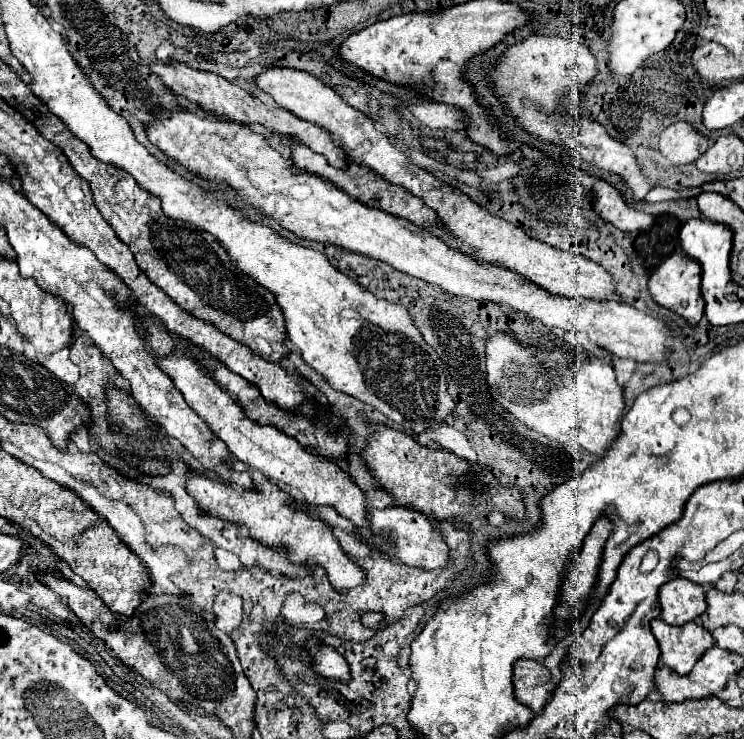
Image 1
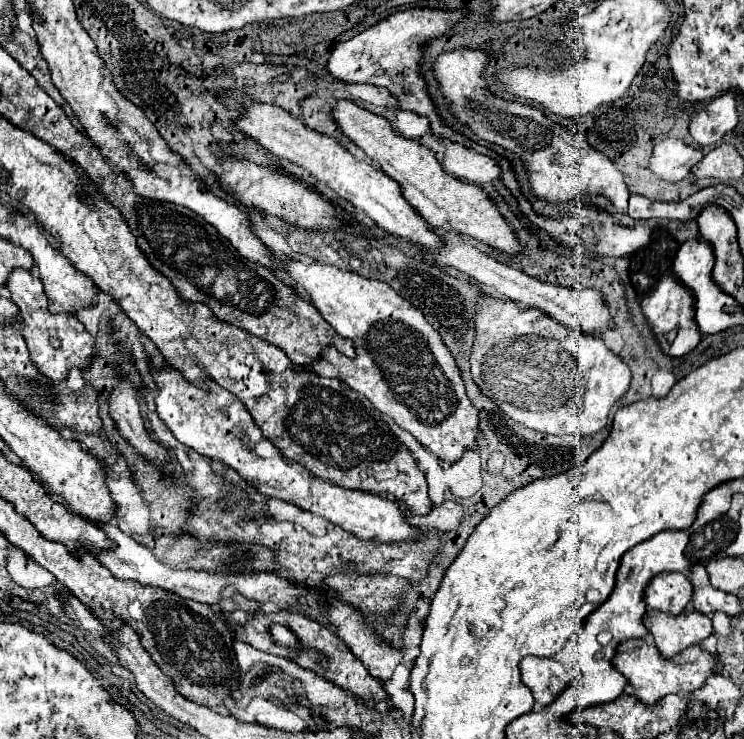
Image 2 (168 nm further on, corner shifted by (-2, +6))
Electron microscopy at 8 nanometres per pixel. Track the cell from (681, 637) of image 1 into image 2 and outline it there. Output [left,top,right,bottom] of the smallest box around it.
[642,608,714,658]

